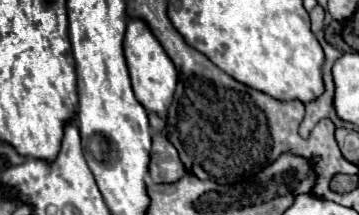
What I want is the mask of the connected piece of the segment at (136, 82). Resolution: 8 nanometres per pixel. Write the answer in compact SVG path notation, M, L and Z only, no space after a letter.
M139 18L129 20L123 48L125 48L125 58L127 58L127 68L131 74L135 98L145 106L145 110L165 114L177 86L177 70L171 58L165 54L163 46L159 46L159 40L151 34L151 30L147 30L147 22L139 22Z

